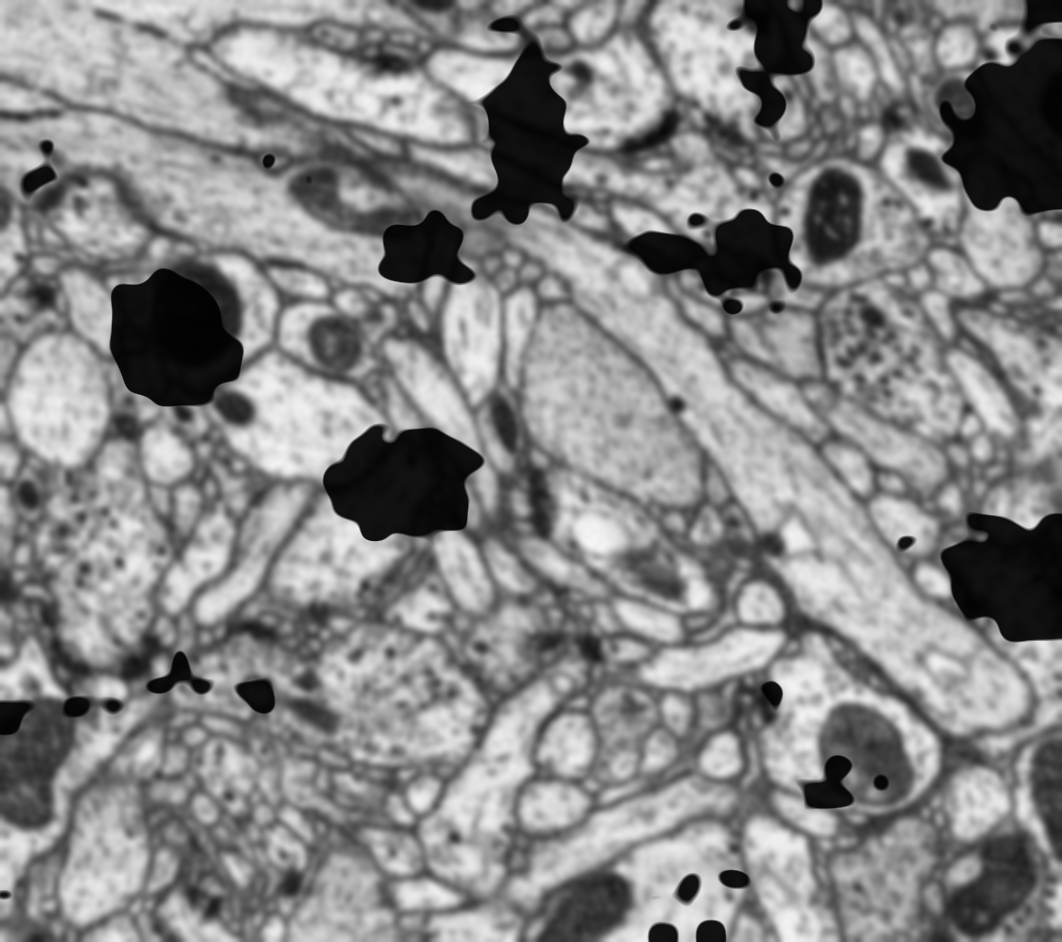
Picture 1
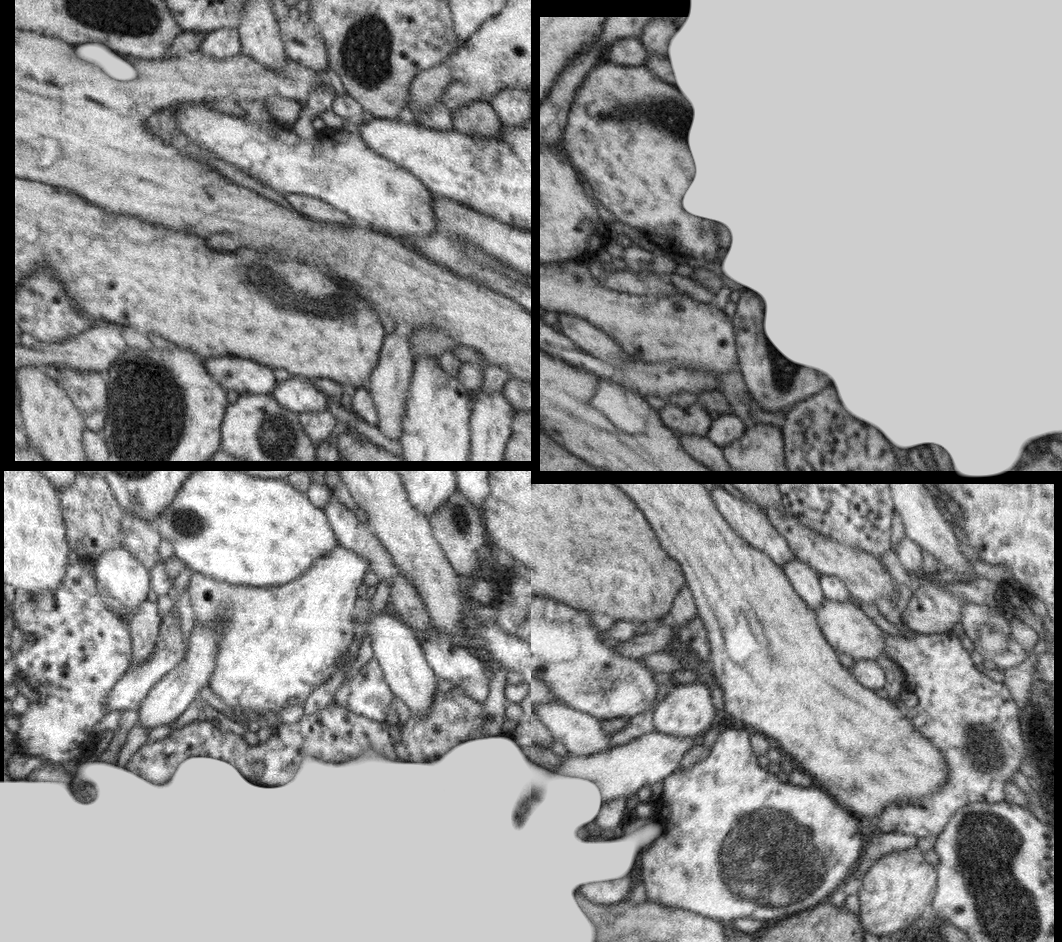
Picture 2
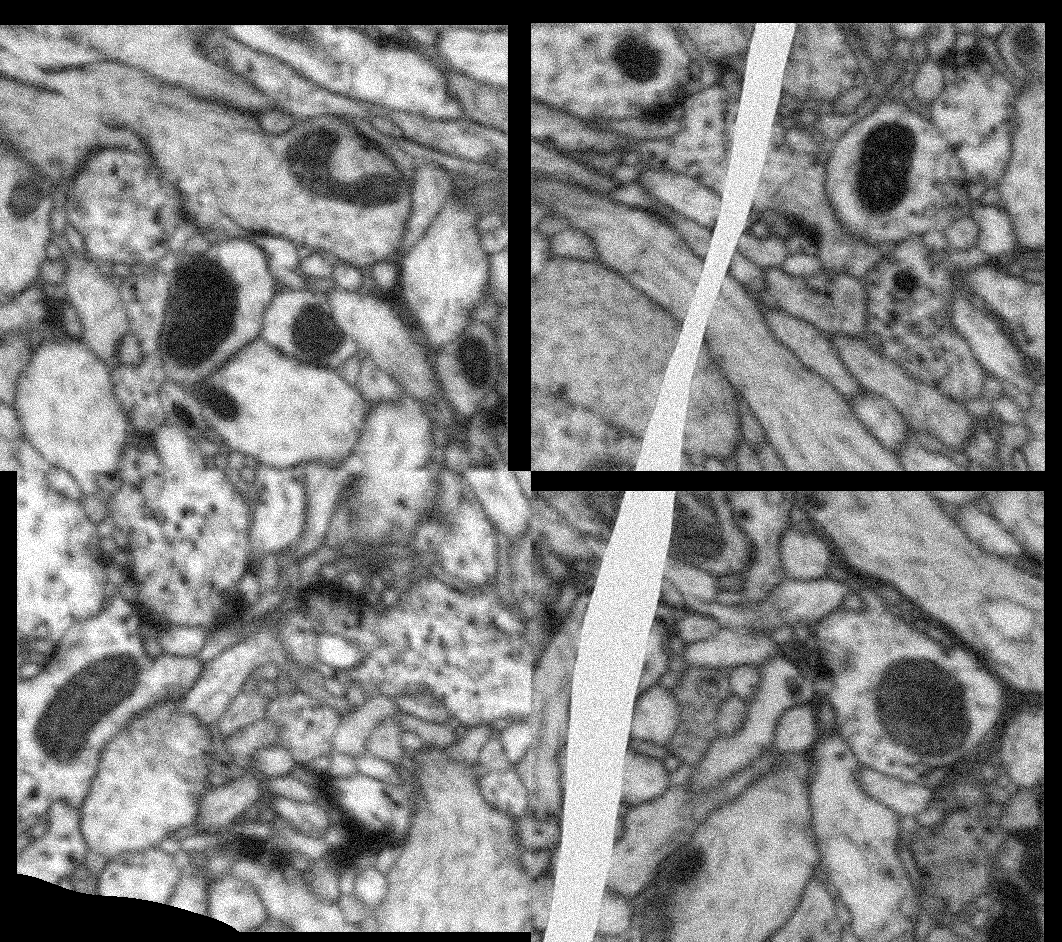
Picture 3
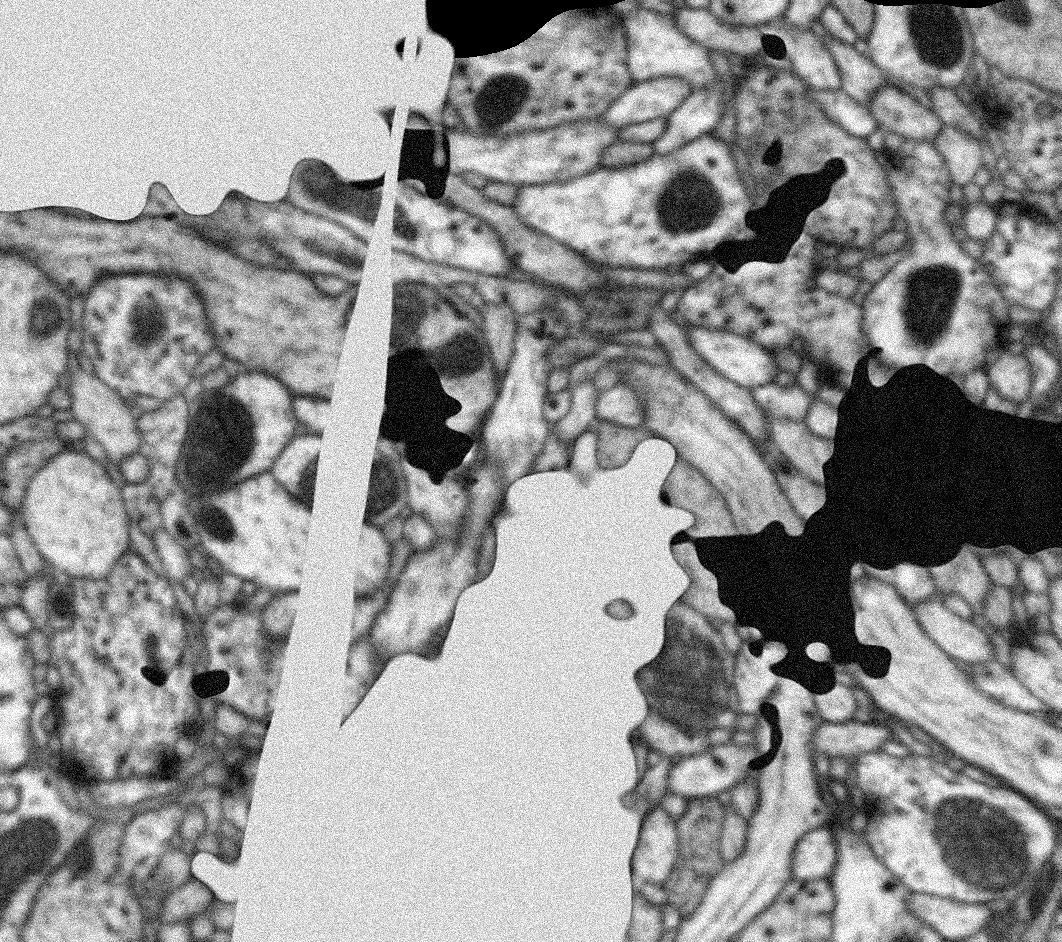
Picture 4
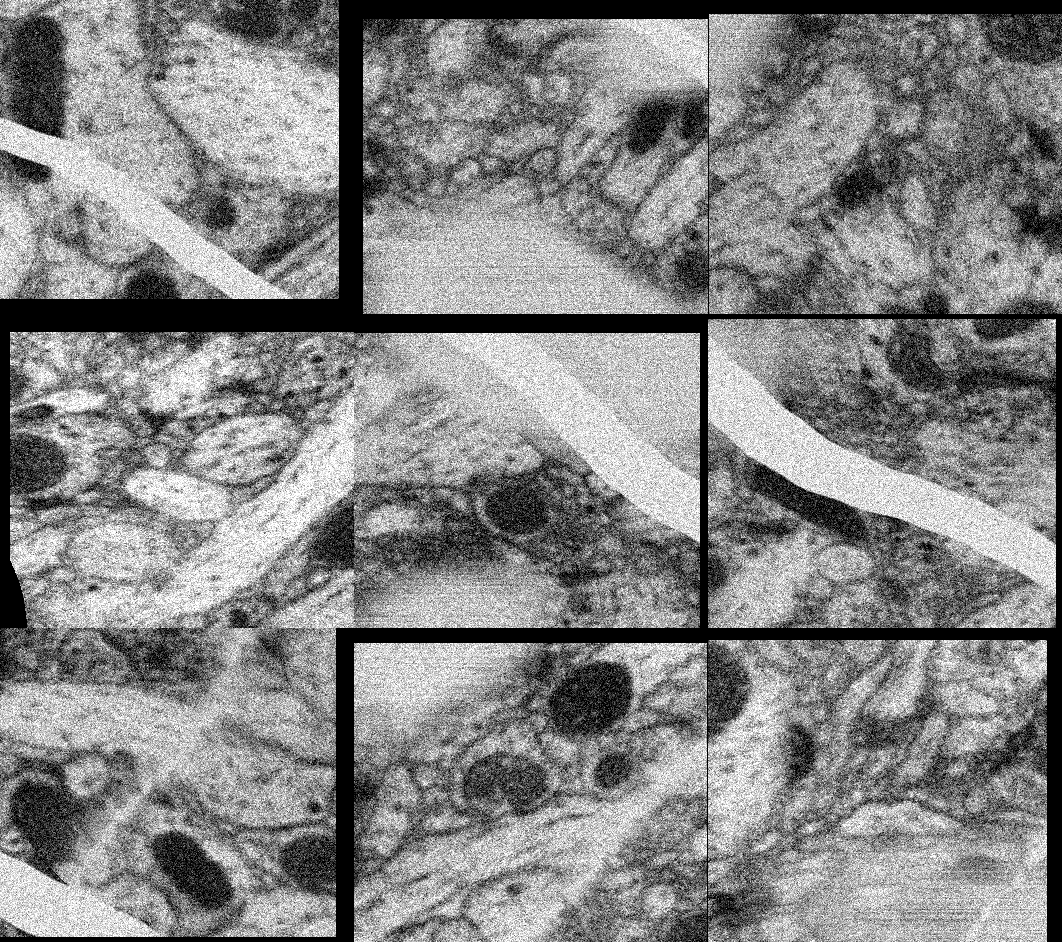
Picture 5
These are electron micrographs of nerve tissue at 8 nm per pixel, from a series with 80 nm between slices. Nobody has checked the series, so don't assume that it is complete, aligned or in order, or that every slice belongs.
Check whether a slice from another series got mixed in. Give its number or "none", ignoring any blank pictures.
5

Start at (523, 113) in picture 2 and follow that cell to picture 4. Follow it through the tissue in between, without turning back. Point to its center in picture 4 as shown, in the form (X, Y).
(695, 117)

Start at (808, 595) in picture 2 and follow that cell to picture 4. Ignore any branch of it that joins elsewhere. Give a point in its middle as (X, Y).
(910, 579)

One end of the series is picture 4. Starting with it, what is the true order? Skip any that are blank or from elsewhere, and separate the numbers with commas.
4, 3, 1, 2

